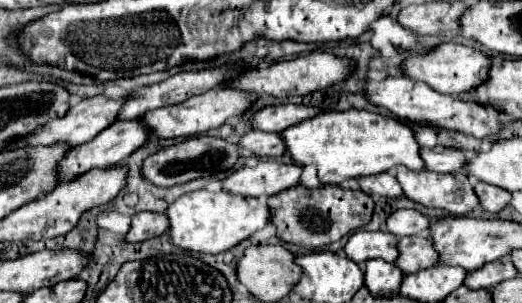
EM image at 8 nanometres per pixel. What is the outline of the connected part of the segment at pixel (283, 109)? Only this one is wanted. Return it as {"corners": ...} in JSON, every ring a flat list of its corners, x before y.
{"corners":[[278,104,278,106,266,106,252,118,252,128,264,130,264,132,282,132,294,124,300,124,302,120,310,120,324,112,322,108,314,106,300,106,300,104]]}

